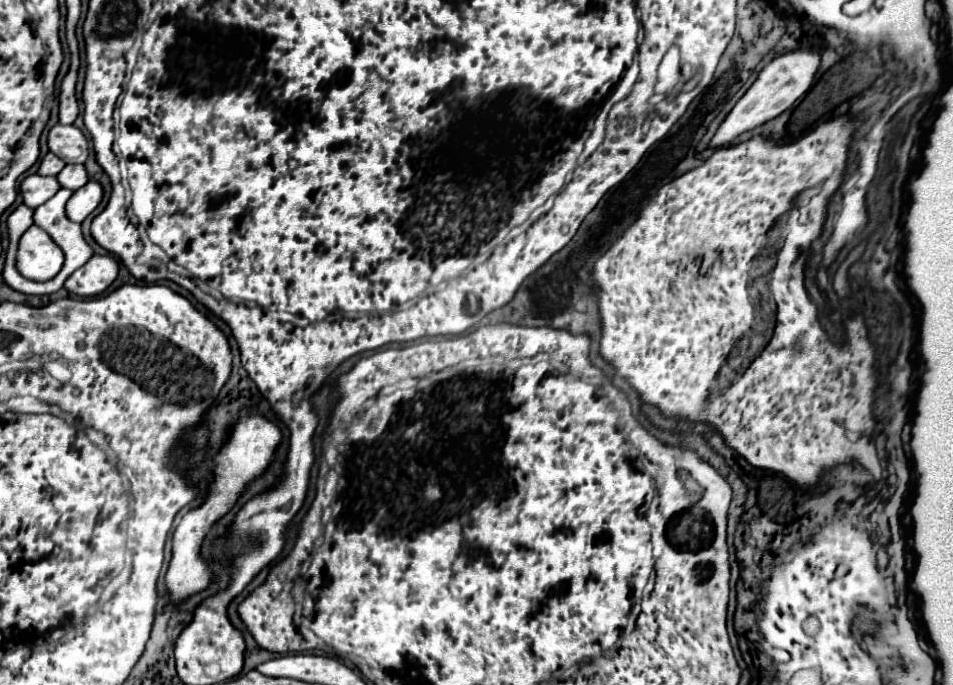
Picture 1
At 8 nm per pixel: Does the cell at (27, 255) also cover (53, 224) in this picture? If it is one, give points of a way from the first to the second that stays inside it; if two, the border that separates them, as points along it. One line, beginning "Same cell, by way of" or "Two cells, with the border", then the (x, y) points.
Two cells, with the border (34, 224), (44, 229), (65, 254), (65, 262), (61, 272), (57, 273), (57, 276), (53, 277), (50, 281), (47, 281)

